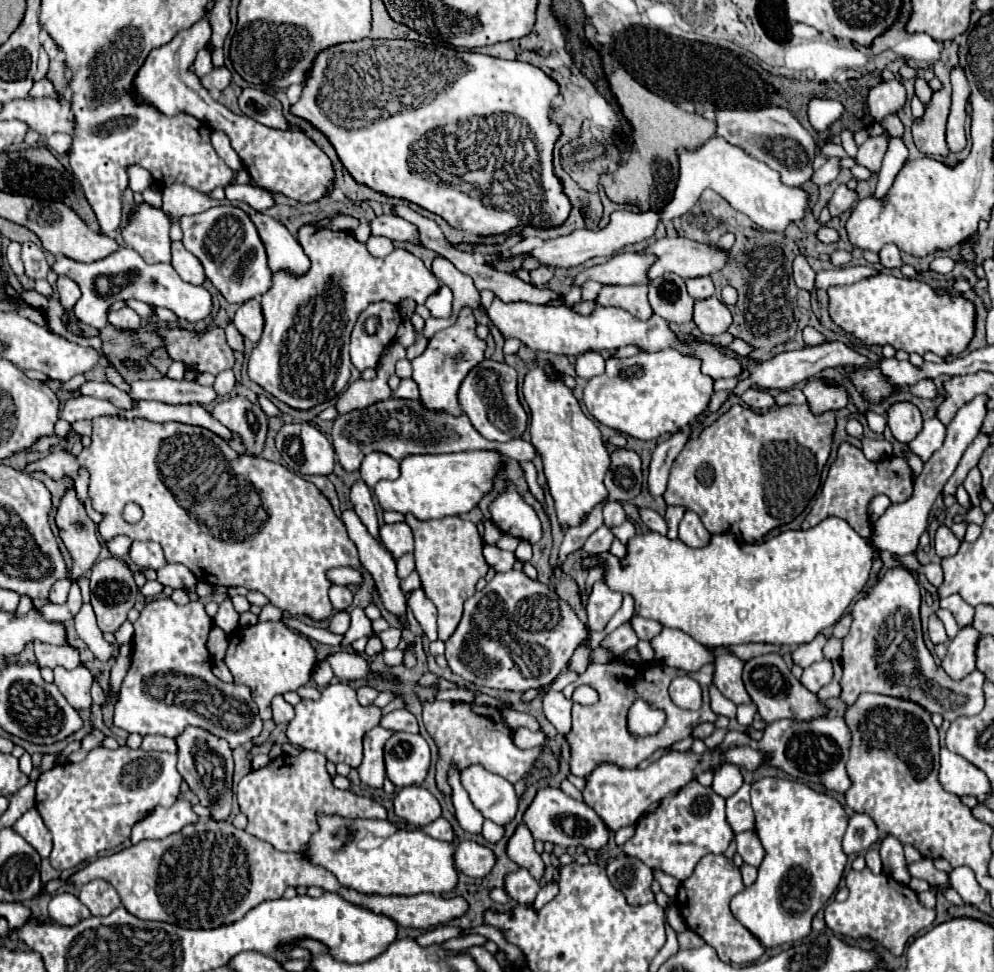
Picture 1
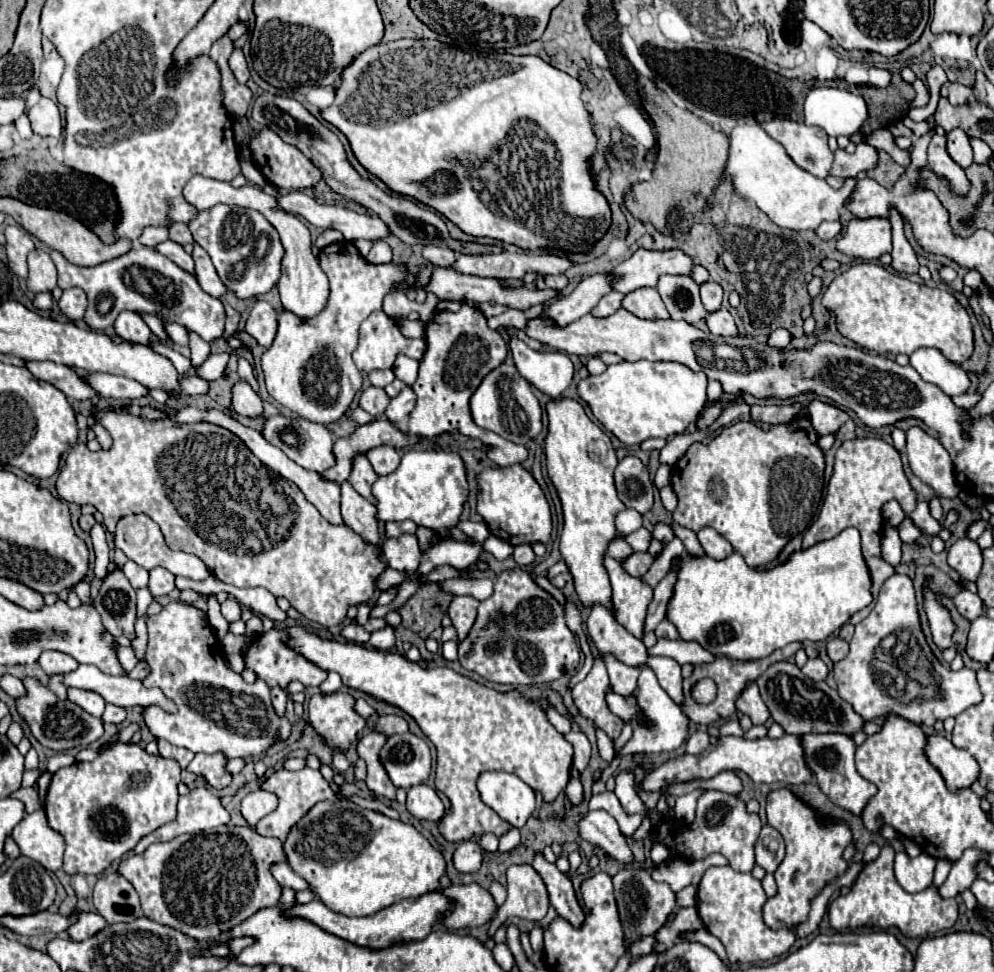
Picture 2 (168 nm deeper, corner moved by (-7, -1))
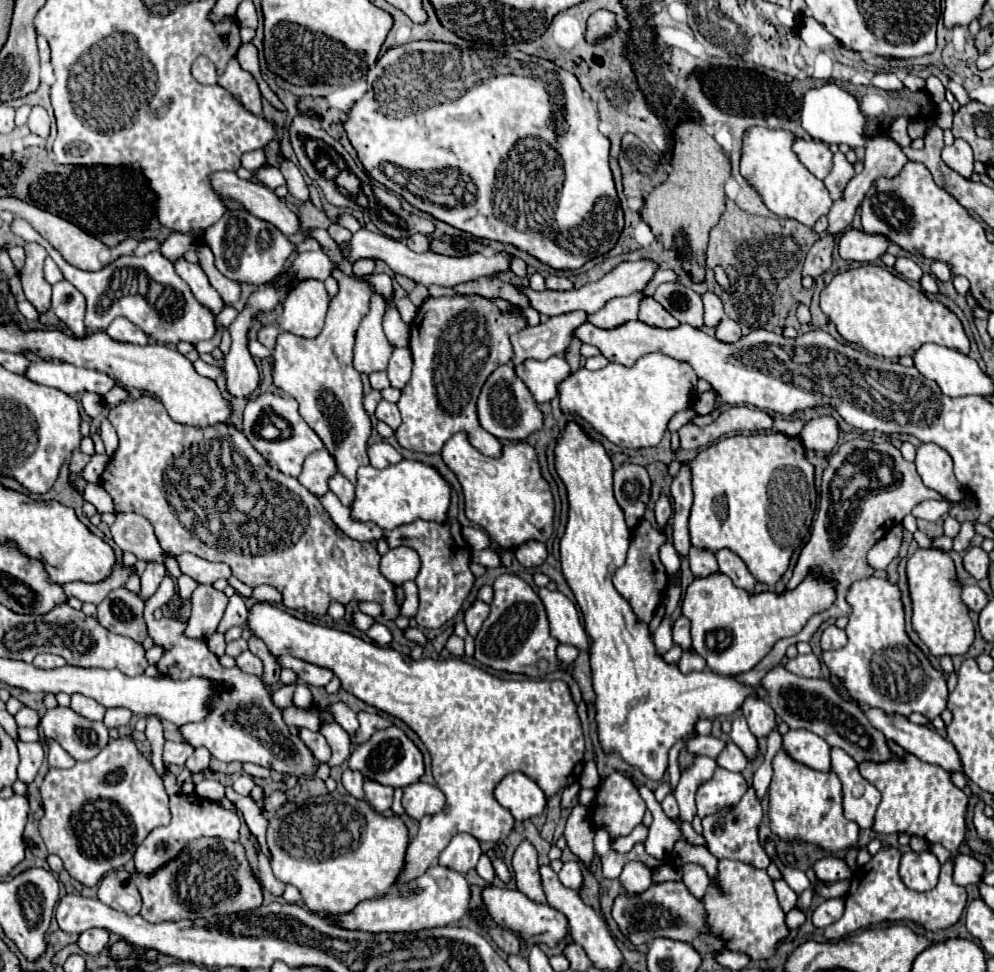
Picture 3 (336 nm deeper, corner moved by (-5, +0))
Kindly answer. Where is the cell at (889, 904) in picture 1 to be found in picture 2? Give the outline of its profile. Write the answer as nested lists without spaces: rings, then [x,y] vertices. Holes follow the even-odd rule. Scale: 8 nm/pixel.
[[[891,845],[881,847],[881,855],[865,863],[857,881],[853,883],[849,895],[837,897],[829,905],[829,919],[835,931],[871,927],[887,929],[897,927],[905,937],[925,937],[943,929],[951,929],[959,917],[959,905],[955,899],[943,899],[937,887],[929,887],[921,893],[907,893],[893,875],[895,849]]]

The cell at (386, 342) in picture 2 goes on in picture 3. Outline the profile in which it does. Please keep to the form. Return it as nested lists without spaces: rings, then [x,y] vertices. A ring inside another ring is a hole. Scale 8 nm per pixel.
[[[379,294],[371,298],[371,310],[363,318],[357,336],[355,336],[355,368],[363,374],[371,374],[377,370],[387,370],[387,362],[393,352],[393,344],[383,334],[383,316],[385,316],[385,300]]]

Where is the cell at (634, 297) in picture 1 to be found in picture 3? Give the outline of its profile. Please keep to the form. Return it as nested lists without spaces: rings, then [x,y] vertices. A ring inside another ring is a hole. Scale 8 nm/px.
[[[645,296],[641,300],[639,320],[649,324],[649,326],[657,326],[657,328],[675,328],[675,326],[679,326],[679,322],[653,296]]]

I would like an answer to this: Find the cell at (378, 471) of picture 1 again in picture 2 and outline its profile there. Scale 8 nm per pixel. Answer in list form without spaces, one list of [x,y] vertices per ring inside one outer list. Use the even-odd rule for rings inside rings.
[[[387,445],[373,447],[373,449],[369,449],[365,455],[367,455],[367,459],[369,459],[369,463],[373,465],[373,469],[375,469],[377,475],[389,475],[389,473],[393,473],[393,471],[399,467],[399,463],[401,463],[401,455],[397,453],[397,449],[387,447]]]

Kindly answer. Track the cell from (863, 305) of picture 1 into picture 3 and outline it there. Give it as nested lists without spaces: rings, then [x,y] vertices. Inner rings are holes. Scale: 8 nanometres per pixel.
[[[863,264],[835,274],[821,290],[821,310],[847,342],[885,358],[913,356],[925,342],[969,354],[969,338],[961,320],[941,302],[929,300],[923,292],[881,266]]]

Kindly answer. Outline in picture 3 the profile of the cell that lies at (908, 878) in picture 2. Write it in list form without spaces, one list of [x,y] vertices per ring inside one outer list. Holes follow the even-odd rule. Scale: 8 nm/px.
[[[907,852],[901,856],[899,876],[903,884],[917,892],[927,892],[935,888],[939,878],[939,860],[933,852]]]

